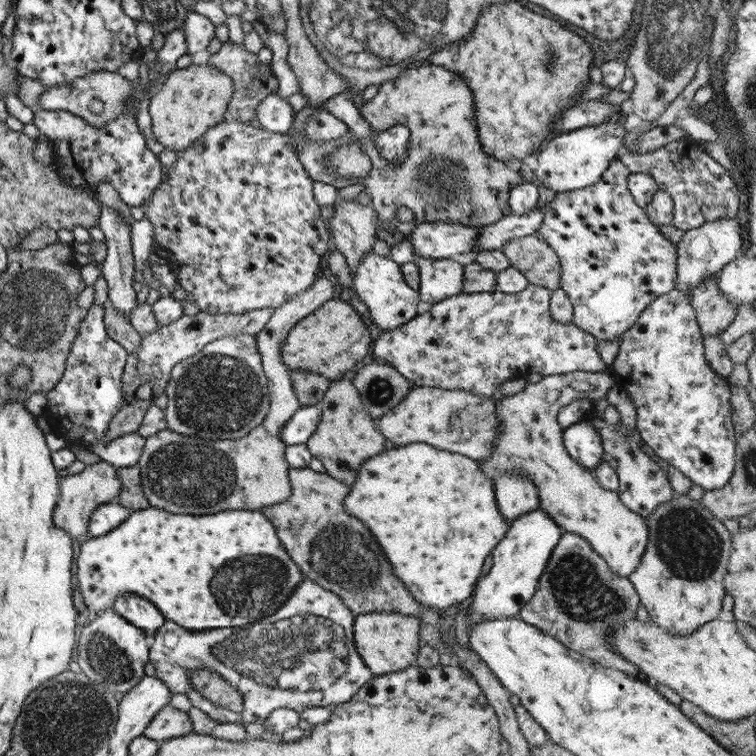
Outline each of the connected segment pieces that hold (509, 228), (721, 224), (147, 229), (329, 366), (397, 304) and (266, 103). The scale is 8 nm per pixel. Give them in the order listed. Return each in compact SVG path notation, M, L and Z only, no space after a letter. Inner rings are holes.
M535 204L531 209L526 210L524 214L513 214L510 212L510 214L503 216L500 220L497 220L497 223L483 228L482 232L477 235L477 238L475 238L475 246L470 251L473 253L473 261L474 255L481 250L502 251L502 246L505 244L505 242L507 242L507 240L523 235L533 235L541 225L541 217L545 212L545 208L546 204L544 208L541 208L539 204Z
M734 218L704 223L691 231L685 231L676 245L676 268L673 290L691 290L705 278L720 273L720 269L741 255L741 228Z
M147 218L140 221L132 221L130 223L129 242L131 243L131 252L133 256L133 268L135 276L133 281L139 282L141 289L135 294L136 303L141 304L146 301L148 295L148 285L142 277L143 262L149 256L151 250L151 243L153 240L153 225Z
M341 294L324 302L288 331L279 348L279 357L287 370L307 370L332 381L359 362L371 344L363 320L347 303L346 295Z
M367 251L359 260L352 278L351 293L357 294L357 298L365 304L371 318L371 323L382 329L383 332L391 331L411 321L416 313L419 301L418 291L407 286L403 280L399 265L391 258L375 255Z
M271 91L265 95L255 107L254 119L259 122L259 128L263 128L267 132L287 133L294 118L295 112L287 100L277 94L277 91Z

